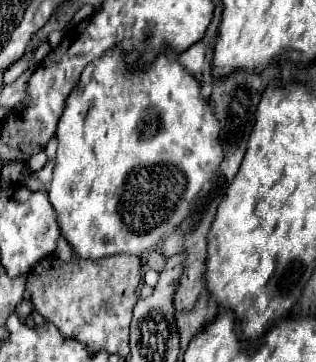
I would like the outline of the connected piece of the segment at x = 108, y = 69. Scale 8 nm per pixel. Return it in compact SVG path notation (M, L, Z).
M118 49L108 51L100 59L90 63L92 67L86 67L78 87L70 93L66 109L58 121L58 155L56 155L56 165L54 165L54 175L50 183L50 203L56 213L58 227L66 241L72 245L74 253L82 259L102 259L102 257L112 257L112 255L142 255L154 247L158 247L166 235L170 235L176 225L180 225L194 201L194 197L202 191L206 183L212 181L214 173L218 171L218 161L222 161L222 145L218 145L218 119L214 117L212 105L200 95L200 83L196 77L188 75L186 69L178 63L178 59L170 59L168 53L160 53L146 69L142 71L128 71L122 53Z

